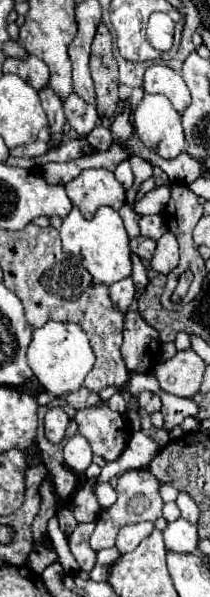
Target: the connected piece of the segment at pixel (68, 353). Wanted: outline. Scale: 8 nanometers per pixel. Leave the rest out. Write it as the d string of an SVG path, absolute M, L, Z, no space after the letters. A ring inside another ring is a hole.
M48 321L44 327L34 329L32 343L28 347L28 365L48 393L52 393L54 397L62 397L82 387L84 377L94 367L94 353L86 333L78 325Z

